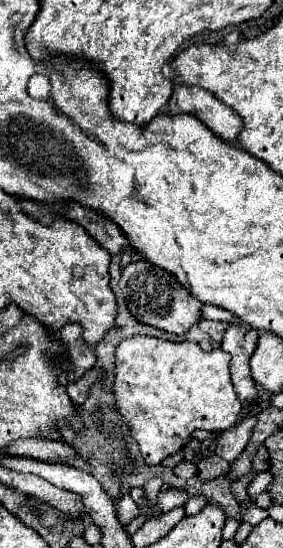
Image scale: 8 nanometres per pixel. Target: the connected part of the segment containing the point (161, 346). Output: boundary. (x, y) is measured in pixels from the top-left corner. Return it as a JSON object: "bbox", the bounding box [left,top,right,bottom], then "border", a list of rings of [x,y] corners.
{"bbox":[113,335,241,465],"border":[[[133,335],[129,339],[123,339],[115,349],[113,395],[121,421],[129,427],[129,433],[137,441],[139,453],[147,465],[159,465],[171,453],[179,451],[191,439],[191,433],[195,429],[217,433],[233,427],[241,411],[241,401],[229,377],[227,353],[223,353],[219,347],[213,351],[203,351],[195,341],[171,343],[147,335]]]}

